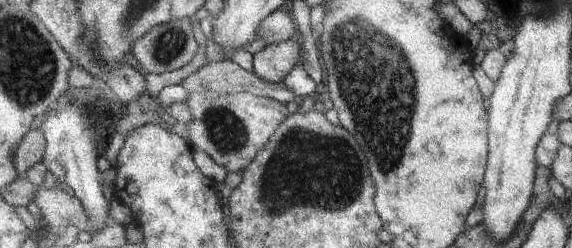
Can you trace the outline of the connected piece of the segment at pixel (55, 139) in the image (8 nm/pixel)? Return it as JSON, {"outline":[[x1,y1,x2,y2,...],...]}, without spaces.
{"outline":[[63,95,58,101,59,104,56,104,50,108,51,110,56,110,54,112,49,112,49,115,45,121,42,122,40,129,45,134,45,139,47,142,47,147,43,156,43,164,46,166,47,170,49,170,58,180,65,182,69,187,71,187,75,195,85,204,86,210,89,210,89,215,97,222,97,230,103,229,108,226,110,221,110,216,108,214,109,210,109,202,104,198,104,192,102,192,102,182,106,179,101,172,98,171,98,138,96,138,96,125,98,124,98,120,96,120,95,114,95,122,90,120,90,114,88,114,88,109,90,109,90,105,87,106,87,109,80,108,80,105,76,103,72,104,64,104]]}

